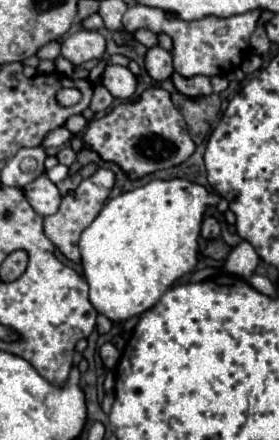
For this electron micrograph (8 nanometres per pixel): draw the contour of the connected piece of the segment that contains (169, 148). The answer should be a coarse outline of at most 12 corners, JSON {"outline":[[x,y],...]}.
{"outline":[[169,92],[93,120],[85,142],[129,178],[183,164],[195,144]]}

